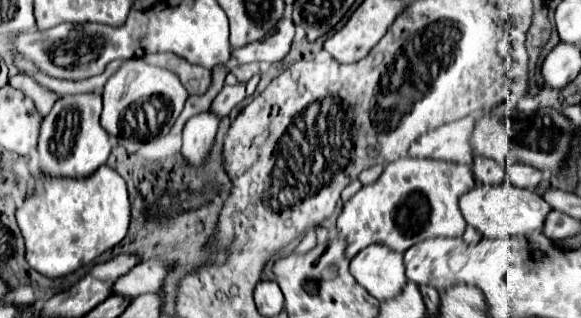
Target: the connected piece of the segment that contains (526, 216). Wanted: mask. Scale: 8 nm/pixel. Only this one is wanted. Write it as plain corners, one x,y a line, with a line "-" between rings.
506,182
500,186
476,184
468,194
460,198
460,210
464,220
478,232
482,232
484,238
506,238
516,234
528,234
532,230
542,228
546,216
552,212
550,204
546,204
546,200
540,194
526,188
514,188
512,184

